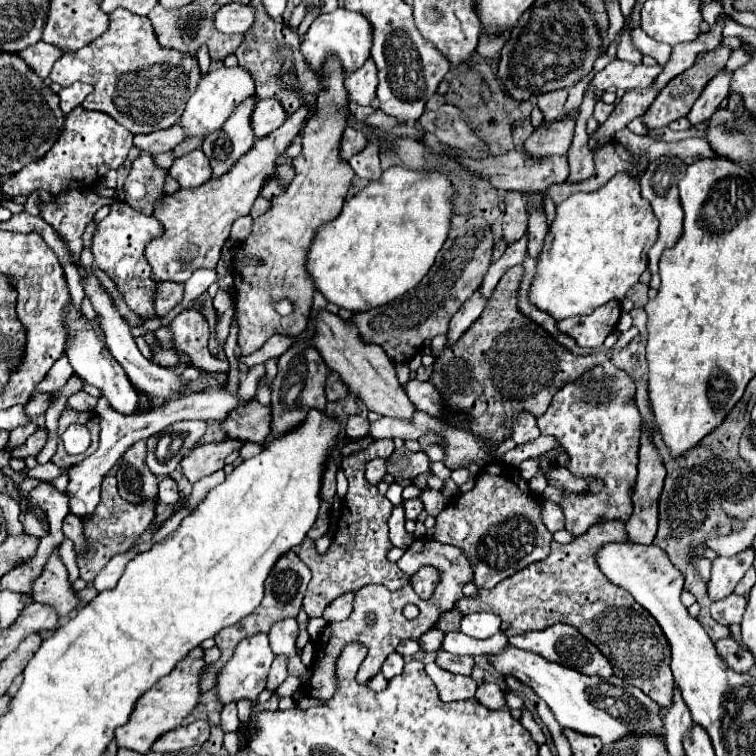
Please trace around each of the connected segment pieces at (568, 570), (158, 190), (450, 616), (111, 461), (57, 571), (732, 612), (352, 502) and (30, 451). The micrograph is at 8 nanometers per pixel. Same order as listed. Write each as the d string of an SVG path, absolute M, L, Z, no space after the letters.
M623 520L595 524L571 544L555 542L547 560L515 572L515 576L501 580L491 590L479 590L475 598L461 598L455 608L463 616L473 612L495 612L501 618L501 632L505 636L549 628L555 622L571 624L603 652L613 664L615 676L621 678L623 672L627 684L643 690L659 706L669 706L675 692L675 680L671 674L671 646L667 644L663 630L629 592L611 584L607 576L603 576L599 564L595 564L595 552L603 544L615 540L627 540Z
M147 152L139 154L133 160L131 172L125 178L123 198L133 210L139 210L147 216L155 214L155 204L165 196L165 180L169 172L155 164L155 158L147 156Z
M451 610L451 612L445 612L445 616L441 616L437 628L443 632L453 632L453 630L459 630L459 622L461 622L461 614L457 610Z
M211 390L211 392L195 392L195 394L189 394L189 396L181 396L181 398L169 400L163 406L151 406L149 410L141 412L139 416L123 416L123 414L115 412L109 406L109 402L101 396L99 404L95 408L95 414L99 416L99 426L101 426L99 448L97 448L95 454L87 456L83 462L79 462L73 468L69 468L69 488L67 488L67 492L73 496L69 500L69 512L73 512L77 516L87 516L87 514L91 514L95 510L95 506L99 504L99 498L101 498L101 480L103 480L103 476L121 460L121 456L135 442L147 440L149 436L159 434L163 428L167 428L167 426L171 426L173 422L179 422L179 420L219 422L237 404L239 404L237 396L227 394L225 390Z
M59 546L55 548L55 552L51 552L51 558L47 560L47 568L43 568L41 576L35 578L35 584L31 584L31 588L35 602L53 606L61 616L67 616L79 604L77 596L71 590L67 568L61 562Z
M727 596L719 602L713 602L711 604L711 616L719 622L719 624L725 624L725 626L731 626L731 624L739 624L741 618L743 618L743 612L745 612L745 596Z
M375 440L369 448L343 458L343 470L349 480L349 492L342 503L342 512L337 521L337 534L331 542L331 548L325 554L315 552L315 544L305 540L301 546L295 548L297 556L311 568L311 582L303 600L303 610L309 618L321 616L325 606L331 604L345 592L355 592L367 584L379 582L391 590L399 590L409 580L403 580L403 572L399 572L397 564L387 562L385 554L393 544L389 542L389 528L387 520L391 516L393 504L377 492L377 486L365 480L365 464L373 458L387 458L393 454L393 440Z
M39 428L39 432L35 432L33 436L29 436L27 442L23 446L15 448L11 454L13 454L13 458L19 458L19 460L25 460L27 456L37 456L43 450L45 442L47 442L47 430Z

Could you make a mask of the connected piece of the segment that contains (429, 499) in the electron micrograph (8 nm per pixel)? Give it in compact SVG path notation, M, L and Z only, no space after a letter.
M428 488L421 492L421 496L419 496L419 498L423 500L425 512L427 512L427 514L431 514L431 516L437 516L437 514L447 506L447 502L445 502L445 498L442 493L435 489Z

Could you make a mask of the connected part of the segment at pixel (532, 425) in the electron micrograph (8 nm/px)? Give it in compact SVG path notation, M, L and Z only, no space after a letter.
M527 412L519 414L519 422L513 424L511 430L513 430L513 436L511 436L511 438L513 438L517 444L527 444L527 442L531 442L531 440L535 440L535 438L541 436L535 418L533 418L531 414L527 414Z

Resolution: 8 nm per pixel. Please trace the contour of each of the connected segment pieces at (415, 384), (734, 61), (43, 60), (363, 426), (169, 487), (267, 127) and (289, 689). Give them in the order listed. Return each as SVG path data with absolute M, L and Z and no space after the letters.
M409 380L409 382L403 386L403 390L407 392L409 400L415 404L417 410L423 410L423 412L433 414L433 416L435 416L435 414L443 414L443 412L441 412L441 408L443 408L441 398L439 398L435 386L431 386L429 382Z
M737 48L737 50L733 50L733 54L731 54L731 58L729 58L729 62L725 66L727 66L727 70L737 70L747 60L751 60L751 54L747 54L743 48Z
M37 42L37 44L21 50L19 56L37 72L37 76L47 78L53 64L63 56L63 50L55 48L53 44L47 44L47 42Z
M351 416L345 424L345 432L349 438L363 438L367 436L367 428L369 428L369 420L361 418L361 416Z
M163 478L159 482L159 502L165 504L175 504L179 500L179 490L177 490L177 482L173 478Z
M275 98L259 100L255 106L255 112L251 116L251 126L253 126L255 138L263 138L263 136L271 134L285 120L287 120L287 112L285 112L283 104L279 104L279 100L275 100Z
M288 675L286 680L283 682L283 684L281 684L281 686L279 686L275 693L280 698L292 697L300 685L300 680L297 679L297 677Z

